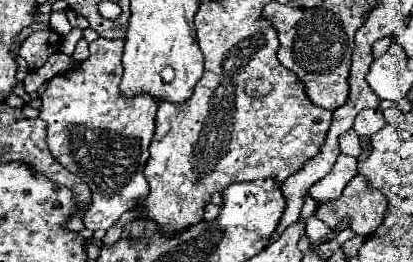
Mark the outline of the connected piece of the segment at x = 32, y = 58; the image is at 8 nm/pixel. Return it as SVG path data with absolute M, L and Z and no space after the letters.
M34 32L20 46L20 56L28 62L28 68L40 68L50 54L60 50L60 34L56 32Z

